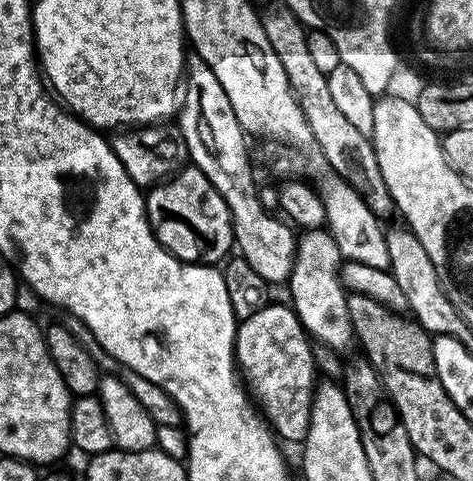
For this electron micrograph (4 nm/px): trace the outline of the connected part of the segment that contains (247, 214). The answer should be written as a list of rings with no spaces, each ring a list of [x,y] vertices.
[[[195,55],[189,56],[186,61],[186,76],[182,81],[182,109],[185,109],[185,113],[181,112],[178,117],[178,124],[182,135],[186,139],[186,147],[188,148],[189,162],[195,168],[202,171],[202,175],[206,175],[206,179],[210,179],[210,183],[214,183],[214,191],[218,191],[218,195],[222,195],[222,199],[226,199],[226,207],[230,211],[230,219],[232,220],[232,239],[235,248],[238,250],[239,256],[246,259],[246,263],[250,263],[250,267],[254,267],[254,271],[258,271],[258,275],[262,275],[262,279],[267,281],[269,286],[276,287],[279,281],[282,283],[287,282],[291,275],[292,265],[295,263],[296,246],[297,246],[297,234],[294,231],[293,226],[289,224],[287,220],[276,218],[275,212],[270,211],[260,201],[260,189],[258,184],[256,185],[256,177],[252,174],[252,157],[248,154],[248,141],[250,142],[249,134],[244,132],[244,128],[238,123],[238,115],[234,115],[234,107],[230,103],[230,98],[226,96],[226,91],[222,91],[222,83],[218,83],[218,75],[214,75],[214,71],[210,71],[210,67],[203,61],[202,58]]]

